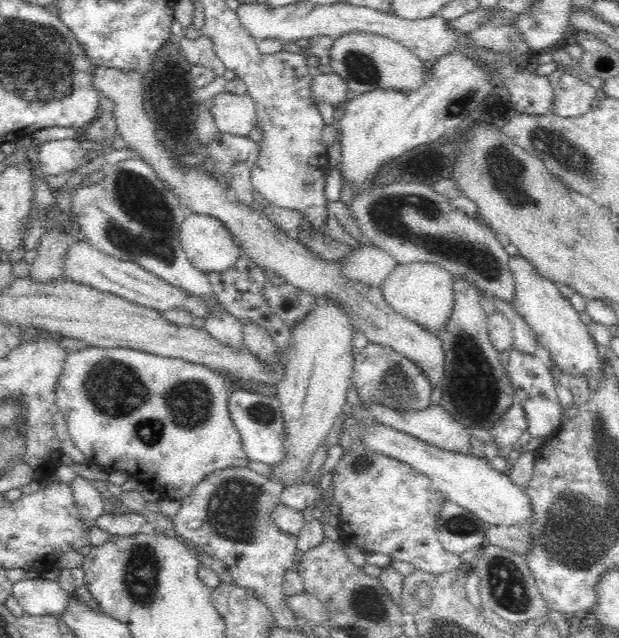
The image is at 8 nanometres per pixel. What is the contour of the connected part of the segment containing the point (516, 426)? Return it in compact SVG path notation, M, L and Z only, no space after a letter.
M515 400L509 410L503 414L489 429L500 447L500 455L508 456L508 452L517 444L523 432L527 432L527 415L523 405Z

